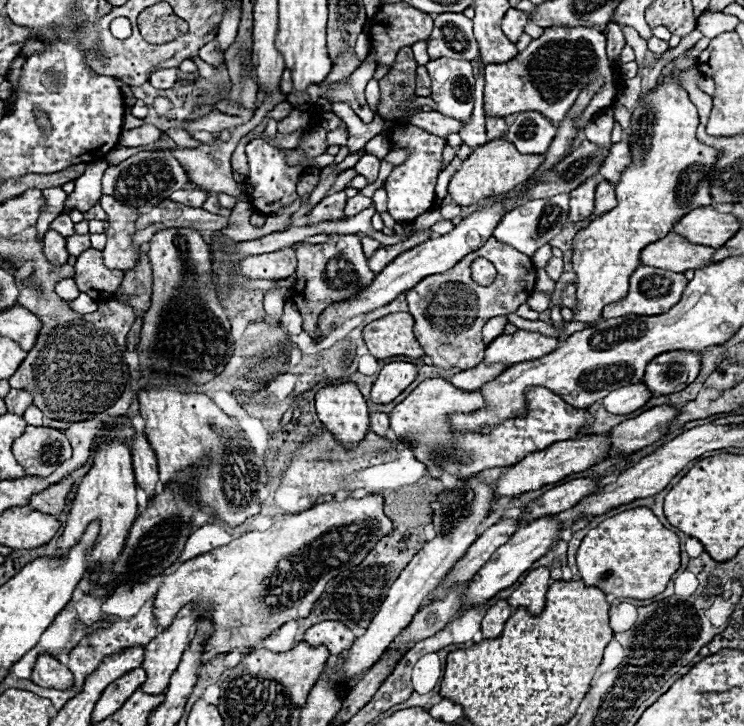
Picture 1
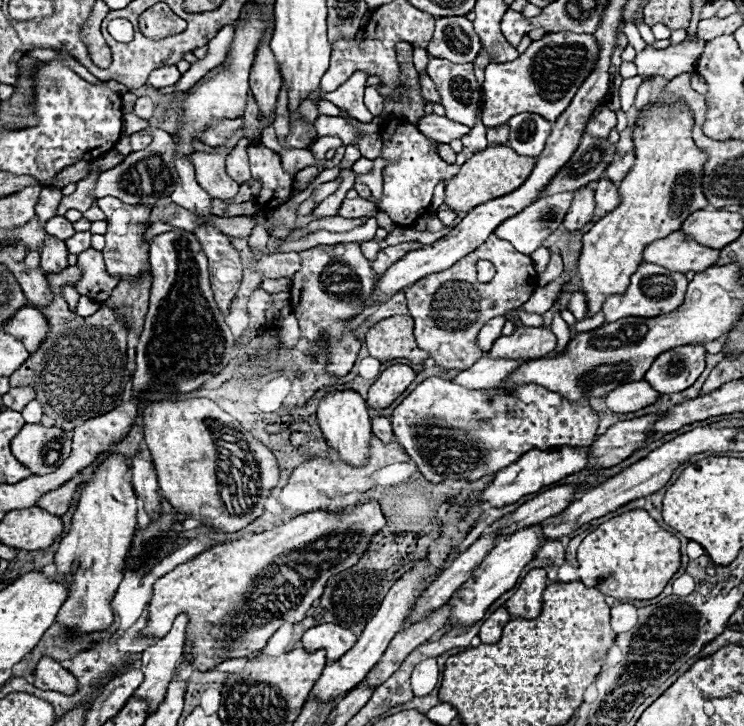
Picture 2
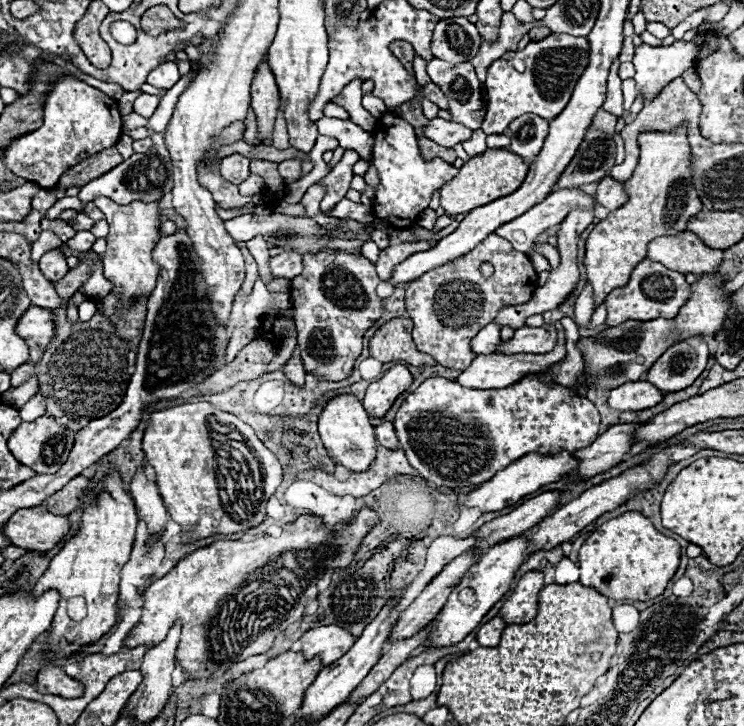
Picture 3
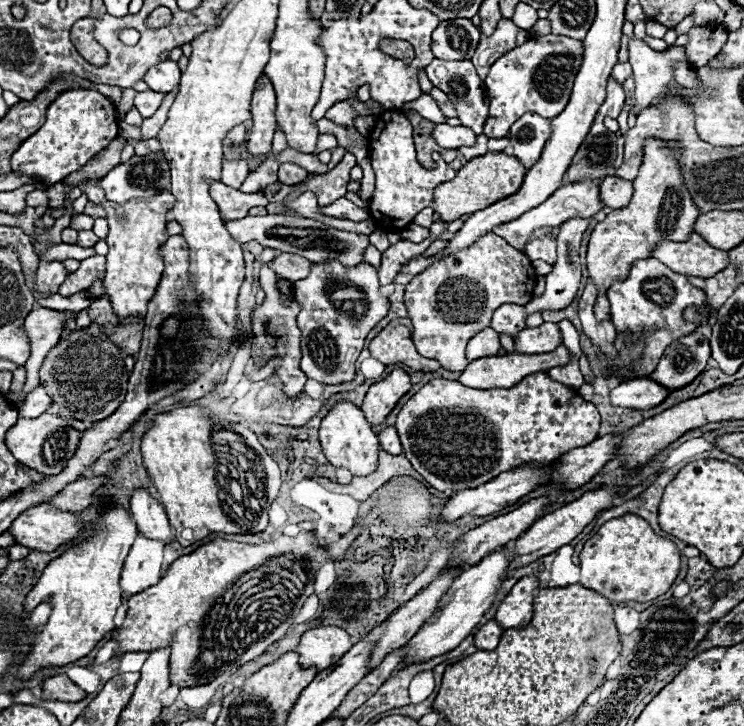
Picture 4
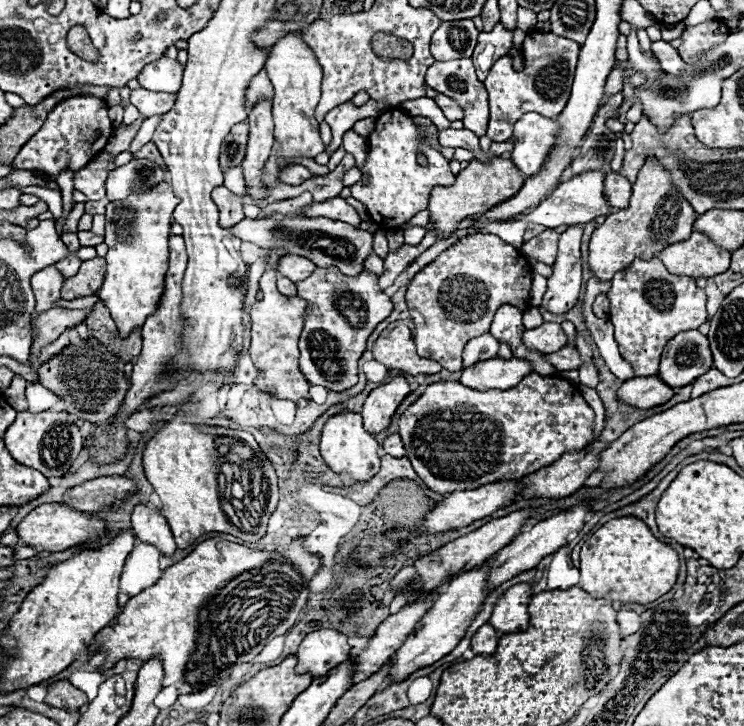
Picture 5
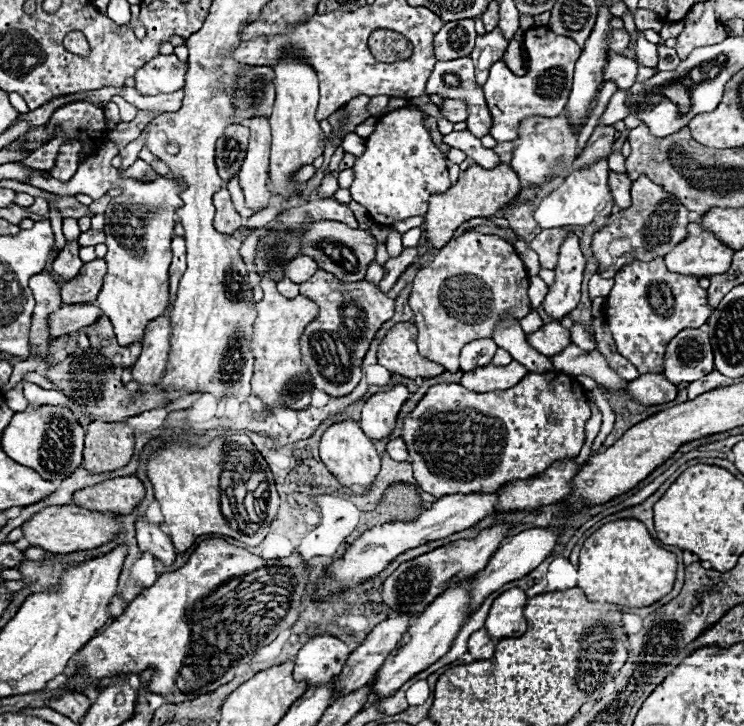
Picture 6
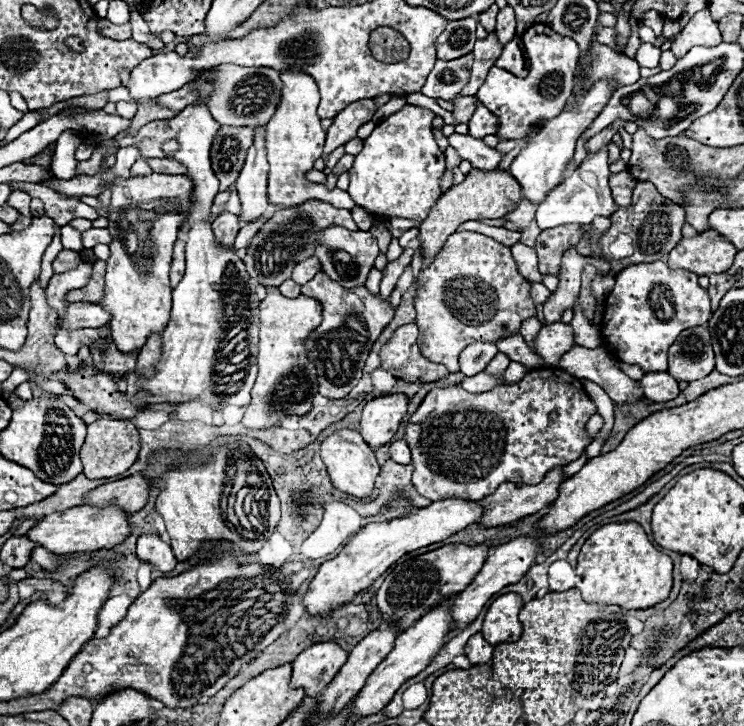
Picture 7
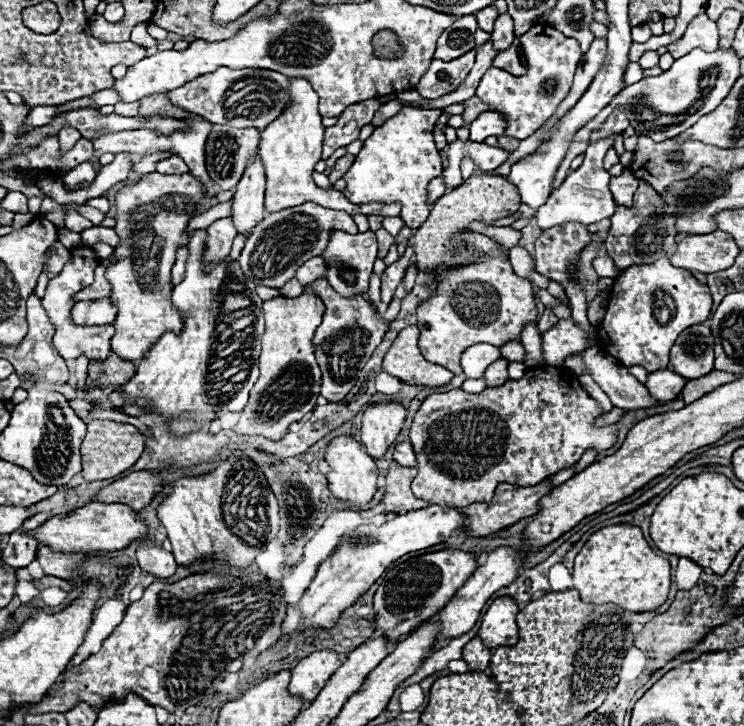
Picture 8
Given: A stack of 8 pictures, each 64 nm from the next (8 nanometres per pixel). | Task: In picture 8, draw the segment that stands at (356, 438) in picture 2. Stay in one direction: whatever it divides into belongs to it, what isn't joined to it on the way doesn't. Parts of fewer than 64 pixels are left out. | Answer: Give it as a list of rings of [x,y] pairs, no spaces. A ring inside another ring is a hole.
[[[340,436],[340,438],[334,438],[328,446],[328,452],[326,452],[326,460],[330,464],[330,472],[326,474],[328,478],[328,484],[330,484],[330,492],[342,500],[342,502],[348,502],[350,506],[354,508],[360,508],[364,504],[368,504],[372,500],[372,496],[376,494],[378,490],[378,468],[376,468],[376,462],[364,452],[362,444],[356,442],[352,436]]]

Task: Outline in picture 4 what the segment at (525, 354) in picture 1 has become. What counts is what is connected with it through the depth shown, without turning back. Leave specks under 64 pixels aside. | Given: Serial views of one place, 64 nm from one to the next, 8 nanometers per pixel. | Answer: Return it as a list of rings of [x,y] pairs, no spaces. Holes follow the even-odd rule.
[[[544,322],[538,328],[524,328],[518,338],[514,350],[520,354],[544,354],[554,352],[562,344],[562,334],[558,324]]]

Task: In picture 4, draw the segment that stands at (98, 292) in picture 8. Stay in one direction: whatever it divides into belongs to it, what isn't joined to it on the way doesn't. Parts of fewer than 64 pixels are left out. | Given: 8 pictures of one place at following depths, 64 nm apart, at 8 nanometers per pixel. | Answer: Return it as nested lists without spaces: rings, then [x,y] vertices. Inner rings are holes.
[[[92,256],[92,258],[82,260],[80,268],[64,280],[64,286],[60,286],[58,294],[68,298],[76,292],[84,292],[86,288],[90,288],[90,284],[94,284],[94,280],[104,276],[104,270],[106,270],[106,258],[104,256]]]

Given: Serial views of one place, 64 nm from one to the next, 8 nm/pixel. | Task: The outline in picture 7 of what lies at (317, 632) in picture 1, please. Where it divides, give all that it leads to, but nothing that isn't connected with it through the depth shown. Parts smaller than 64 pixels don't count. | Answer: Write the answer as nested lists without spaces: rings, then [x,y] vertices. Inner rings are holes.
[[[322,642],[306,648],[292,664],[292,688],[304,688],[306,696],[318,696],[346,662],[344,652],[334,642]]]

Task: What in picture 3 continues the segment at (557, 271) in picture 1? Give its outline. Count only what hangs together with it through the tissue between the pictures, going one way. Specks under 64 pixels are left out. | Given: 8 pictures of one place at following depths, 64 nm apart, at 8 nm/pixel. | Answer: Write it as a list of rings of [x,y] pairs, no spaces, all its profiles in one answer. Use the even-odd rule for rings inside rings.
[[[538,242],[538,244],[534,244],[534,248],[530,250],[528,256],[532,256],[534,252],[542,252],[542,256],[546,256],[546,260],[550,262],[550,266],[552,266],[552,268],[558,268],[558,264],[560,264],[560,254],[558,254],[558,250],[556,250],[552,244],[548,244],[548,242]]]

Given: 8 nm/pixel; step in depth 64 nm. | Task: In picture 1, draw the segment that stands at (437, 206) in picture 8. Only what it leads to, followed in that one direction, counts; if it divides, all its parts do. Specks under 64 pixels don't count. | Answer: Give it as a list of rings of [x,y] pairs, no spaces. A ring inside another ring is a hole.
[[[492,140],[486,146],[474,148],[474,152],[464,160],[462,168],[452,176],[448,184],[448,194],[458,206],[476,204],[478,200],[486,200],[486,196],[500,196],[502,192],[510,192],[524,184],[536,172],[542,160],[544,156],[538,154],[520,154],[508,140]]]

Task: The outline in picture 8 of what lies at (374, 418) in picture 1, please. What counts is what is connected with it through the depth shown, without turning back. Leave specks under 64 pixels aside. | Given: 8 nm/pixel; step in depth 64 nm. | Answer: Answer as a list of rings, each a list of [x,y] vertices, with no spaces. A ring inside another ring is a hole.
[[[402,442],[394,448],[394,462],[398,462],[400,466],[408,466],[408,468],[416,466],[416,454],[410,442]]]

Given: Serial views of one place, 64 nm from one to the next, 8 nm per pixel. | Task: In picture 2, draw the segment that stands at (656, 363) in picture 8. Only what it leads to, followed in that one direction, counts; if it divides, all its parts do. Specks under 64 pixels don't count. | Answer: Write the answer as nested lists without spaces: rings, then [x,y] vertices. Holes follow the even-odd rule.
[[[642,262],[638,270],[632,274],[632,282],[624,294],[614,294],[606,300],[602,306],[602,312],[606,316],[606,322],[614,322],[626,316],[642,316],[642,318],[654,318],[662,314],[674,312],[684,300],[688,280],[680,272],[666,272],[666,268],[658,268],[656,264]]]

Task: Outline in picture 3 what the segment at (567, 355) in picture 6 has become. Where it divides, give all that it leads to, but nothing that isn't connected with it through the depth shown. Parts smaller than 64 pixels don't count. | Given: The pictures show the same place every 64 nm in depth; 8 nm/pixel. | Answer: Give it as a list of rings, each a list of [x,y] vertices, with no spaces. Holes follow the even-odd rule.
[[[556,322],[556,330],[558,330],[558,344],[556,344],[554,352],[546,354],[488,354],[488,356],[476,356],[474,362],[458,376],[456,382],[466,386],[466,388],[508,388],[510,384],[516,384],[518,380],[522,380],[526,374],[534,374],[534,372],[538,372],[542,368],[550,368],[550,366],[562,362],[564,356],[566,356],[566,346],[564,346],[564,332],[562,332],[560,322]]]

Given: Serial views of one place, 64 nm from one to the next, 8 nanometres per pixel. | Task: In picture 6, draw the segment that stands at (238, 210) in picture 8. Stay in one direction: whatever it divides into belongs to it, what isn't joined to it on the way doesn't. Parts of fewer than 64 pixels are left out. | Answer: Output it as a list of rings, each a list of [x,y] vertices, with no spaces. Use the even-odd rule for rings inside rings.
[[[266,118],[248,122],[250,146],[246,160],[238,172],[238,182],[244,192],[244,202],[252,212],[260,212],[270,204],[268,190],[268,158],[270,158],[270,124]]]

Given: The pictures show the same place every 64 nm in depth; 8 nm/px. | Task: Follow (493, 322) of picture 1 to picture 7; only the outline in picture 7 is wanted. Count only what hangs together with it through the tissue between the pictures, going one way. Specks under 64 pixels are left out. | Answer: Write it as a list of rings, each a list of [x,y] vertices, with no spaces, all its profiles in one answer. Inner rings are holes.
[[[474,342],[470,346],[466,346],[460,354],[460,370],[466,376],[474,376],[474,372],[484,372],[486,366],[490,364],[490,360],[498,354],[496,344],[490,342]]]

